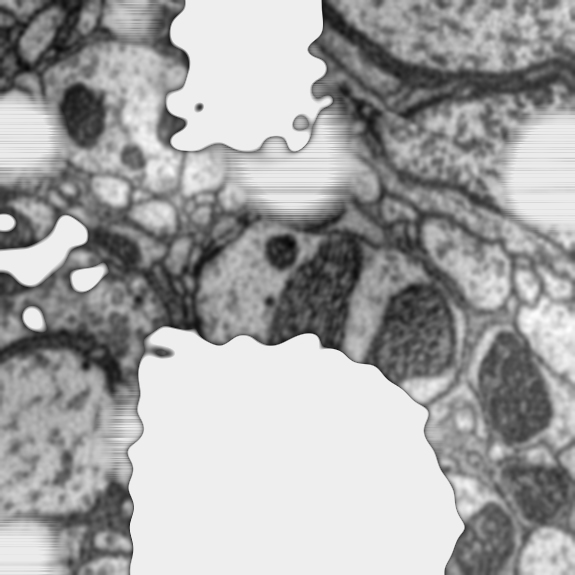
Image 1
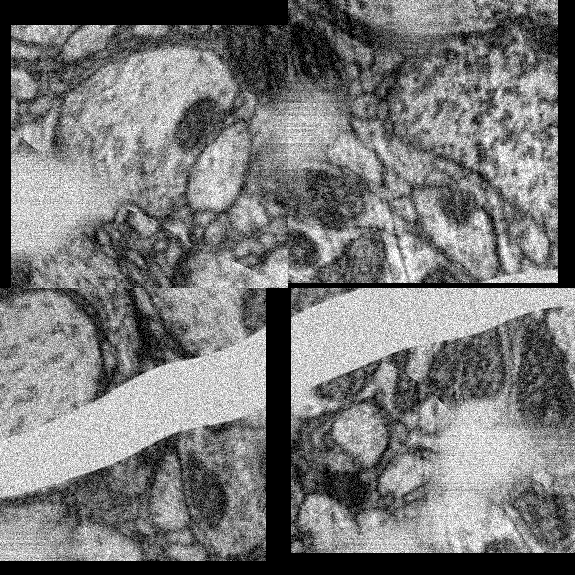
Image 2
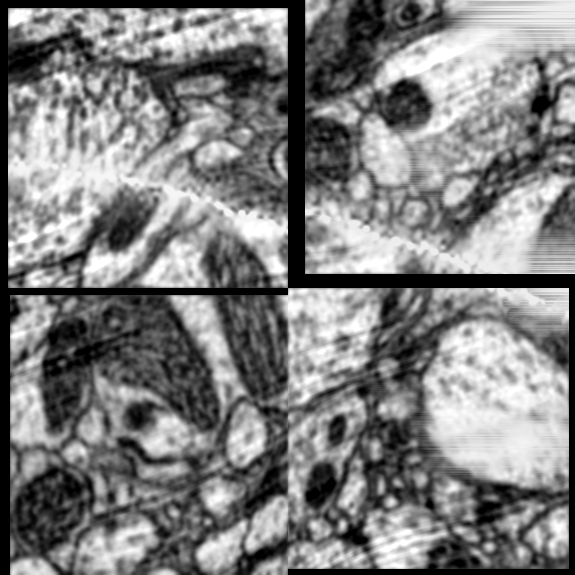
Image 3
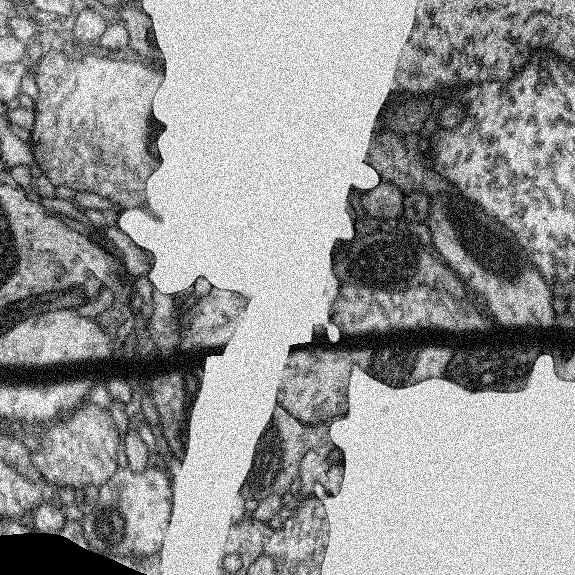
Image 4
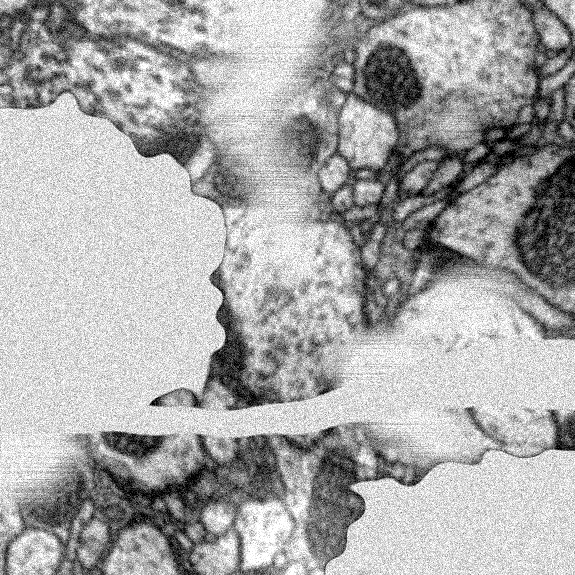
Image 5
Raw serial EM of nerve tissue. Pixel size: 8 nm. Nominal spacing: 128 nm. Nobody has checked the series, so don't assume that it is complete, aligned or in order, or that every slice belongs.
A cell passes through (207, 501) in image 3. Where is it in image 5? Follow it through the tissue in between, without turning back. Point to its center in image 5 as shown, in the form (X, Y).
(219, 515)

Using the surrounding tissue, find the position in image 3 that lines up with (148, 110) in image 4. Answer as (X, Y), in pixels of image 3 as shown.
(423, 73)

